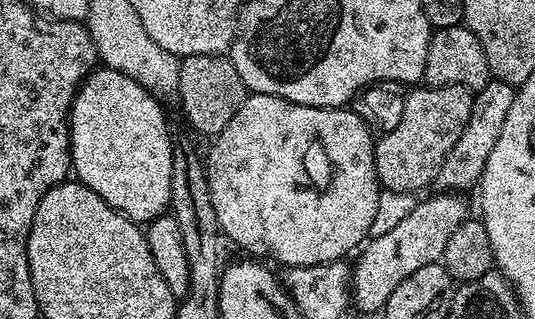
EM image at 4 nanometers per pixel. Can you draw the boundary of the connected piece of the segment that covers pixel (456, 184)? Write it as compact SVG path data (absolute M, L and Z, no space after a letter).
M490 79L487 86L483 86L473 96L471 106L471 118L469 125L463 130L459 142L451 146L443 166L439 166L436 187L445 194L465 194L468 188L478 183L487 166L487 158L495 147L495 141L499 139L499 133L503 130L503 122L507 122L507 113L511 110L511 102L515 102L514 85L502 80Z

